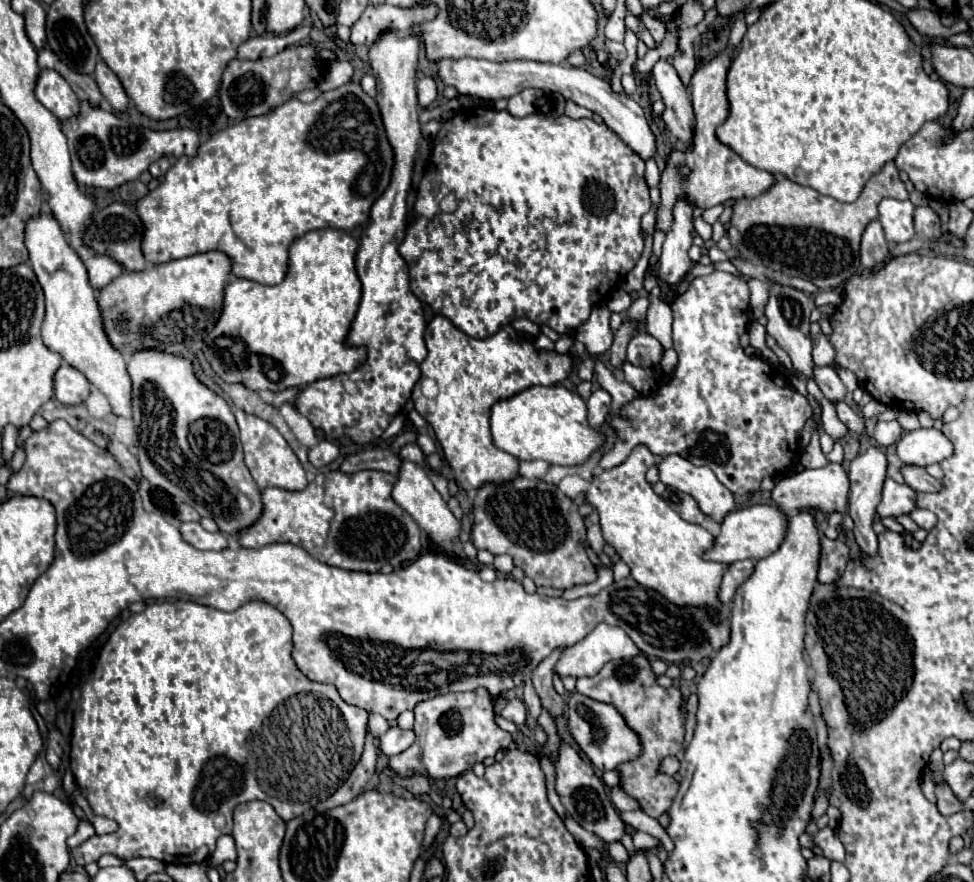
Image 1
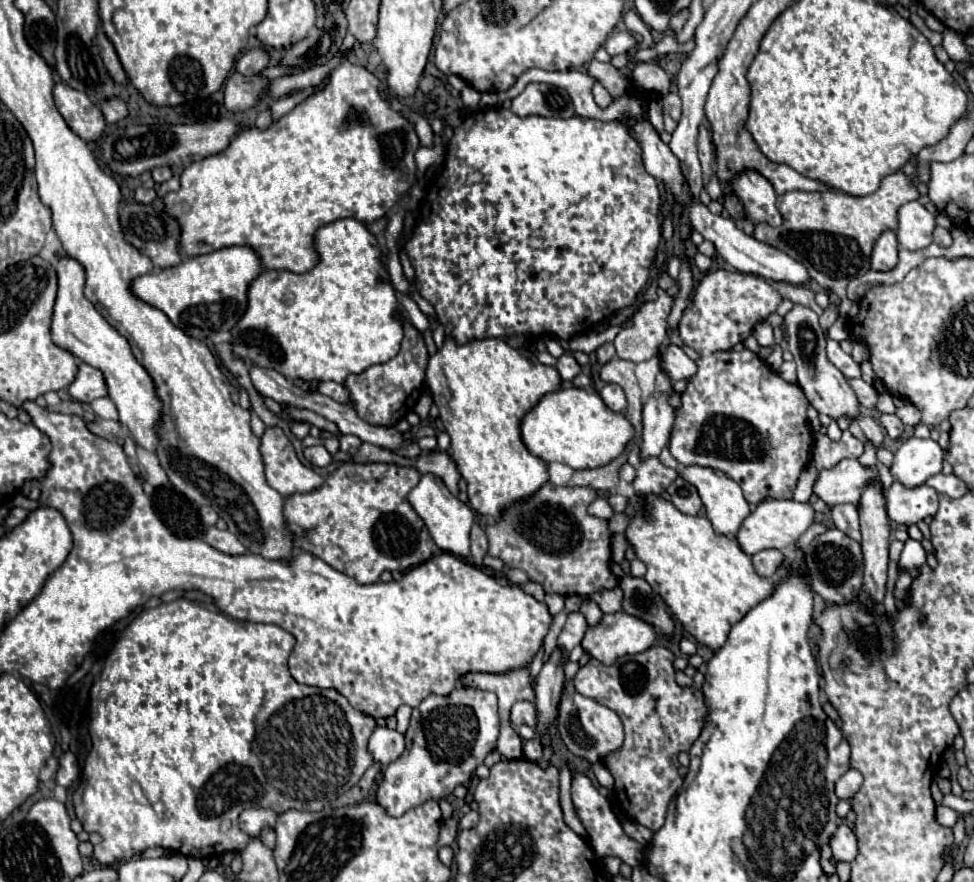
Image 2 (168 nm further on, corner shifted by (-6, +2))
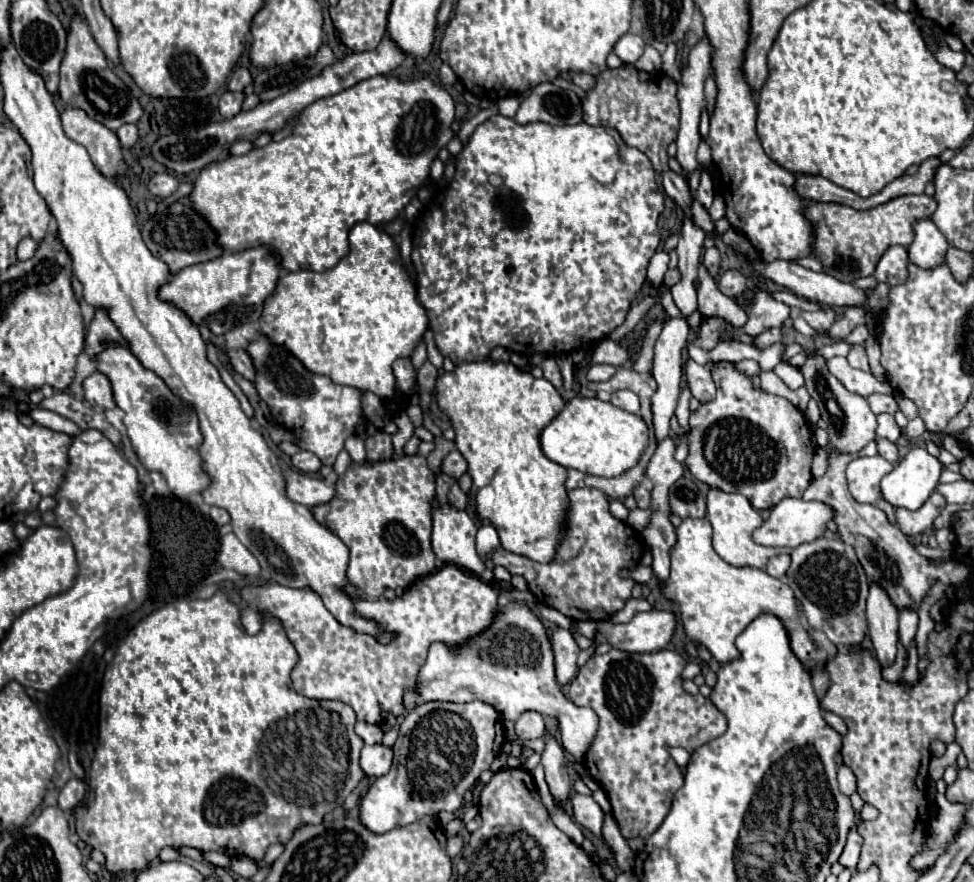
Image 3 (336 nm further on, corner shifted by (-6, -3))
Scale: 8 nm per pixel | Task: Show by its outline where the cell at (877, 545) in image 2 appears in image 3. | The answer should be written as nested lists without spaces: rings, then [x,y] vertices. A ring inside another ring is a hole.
[[[870,584],[866,616],[874,656],[880,666],[886,668],[898,654],[898,610],[878,584]]]

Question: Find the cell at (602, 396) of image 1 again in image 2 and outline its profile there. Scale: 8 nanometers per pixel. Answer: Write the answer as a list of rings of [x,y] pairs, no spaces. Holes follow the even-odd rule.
[[[608,383],[602,391],[600,391],[600,397],[602,401],[606,403],[608,409],[616,411],[616,413],[622,413],[626,409],[626,395],[622,391],[620,385],[614,385],[614,383]]]

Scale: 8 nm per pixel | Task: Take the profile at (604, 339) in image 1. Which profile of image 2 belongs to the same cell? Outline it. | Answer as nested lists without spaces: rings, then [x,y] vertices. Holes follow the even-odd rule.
[[[604,343],[604,345],[602,345],[602,347],[598,347],[598,351],[596,351],[598,363],[600,363],[600,365],[604,365],[606,361],[610,361],[610,359],[614,357],[614,353],[616,353],[614,343]]]

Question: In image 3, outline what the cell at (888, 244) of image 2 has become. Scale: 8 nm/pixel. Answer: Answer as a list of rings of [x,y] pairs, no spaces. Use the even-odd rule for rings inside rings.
[[[890,246],[880,258],[874,278],[890,286],[902,284],[908,278],[908,250],[904,246]]]

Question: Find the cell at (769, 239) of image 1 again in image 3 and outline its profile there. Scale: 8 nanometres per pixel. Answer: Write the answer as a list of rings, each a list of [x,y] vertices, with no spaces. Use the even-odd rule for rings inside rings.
[[[918,194],[918,196],[900,196],[886,204],[880,204],[872,210],[854,210],[844,204],[826,204],[826,202],[814,202],[808,204],[806,218],[814,226],[816,244],[814,244],[814,258],[818,258],[830,272],[830,276],[854,284],[856,278],[872,276],[876,270],[878,260],[882,254],[894,246],[910,246],[914,240],[914,222],[922,218],[932,218],[934,214],[934,202],[932,196]]]

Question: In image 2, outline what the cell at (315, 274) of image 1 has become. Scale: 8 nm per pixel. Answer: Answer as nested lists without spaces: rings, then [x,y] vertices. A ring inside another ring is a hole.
[[[340,219],[320,227],[314,235],[314,249],[320,257],[308,273],[264,271],[248,287],[248,307],[232,329],[232,353],[236,359],[280,371],[286,379],[336,381],[342,383],[350,373],[362,373],[370,365],[384,363],[400,351],[404,337],[402,323],[394,315],[400,309],[396,291],[382,265],[382,251],[374,235],[356,219]]]

